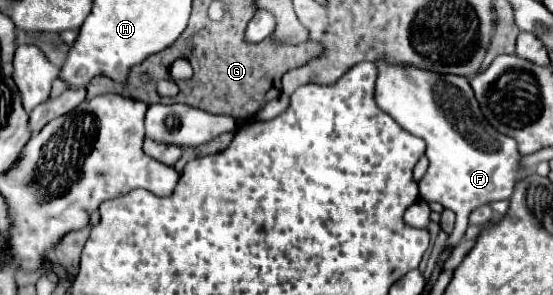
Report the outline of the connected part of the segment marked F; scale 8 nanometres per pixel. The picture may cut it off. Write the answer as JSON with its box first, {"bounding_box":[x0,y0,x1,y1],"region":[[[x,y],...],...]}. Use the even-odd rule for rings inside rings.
{"bounding_box":[375,61,529,245],"region":[[[377,61],[377,67],[379,67],[377,89],[375,89],[377,105],[385,109],[405,131],[425,139],[429,169],[425,177],[419,181],[419,193],[421,193],[421,199],[425,199],[427,203],[437,201],[447,209],[455,211],[457,221],[455,221],[453,233],[449,235],[447,245],[457,245],[465,235],[465,229],[469,225],[469,215],[473,209],[493,201],[509,199],[517,183],[521,183],[529,175],[527,171],[521,169],[521,153],[517,151],[517,141],[497,133],[487,121],[483,121],[485,117],[481,115],[479,105],[473,97],[473,89],[465,77],[437,75],[437,73],[411,69],[411,67],[391,67],[383,61]]]}

